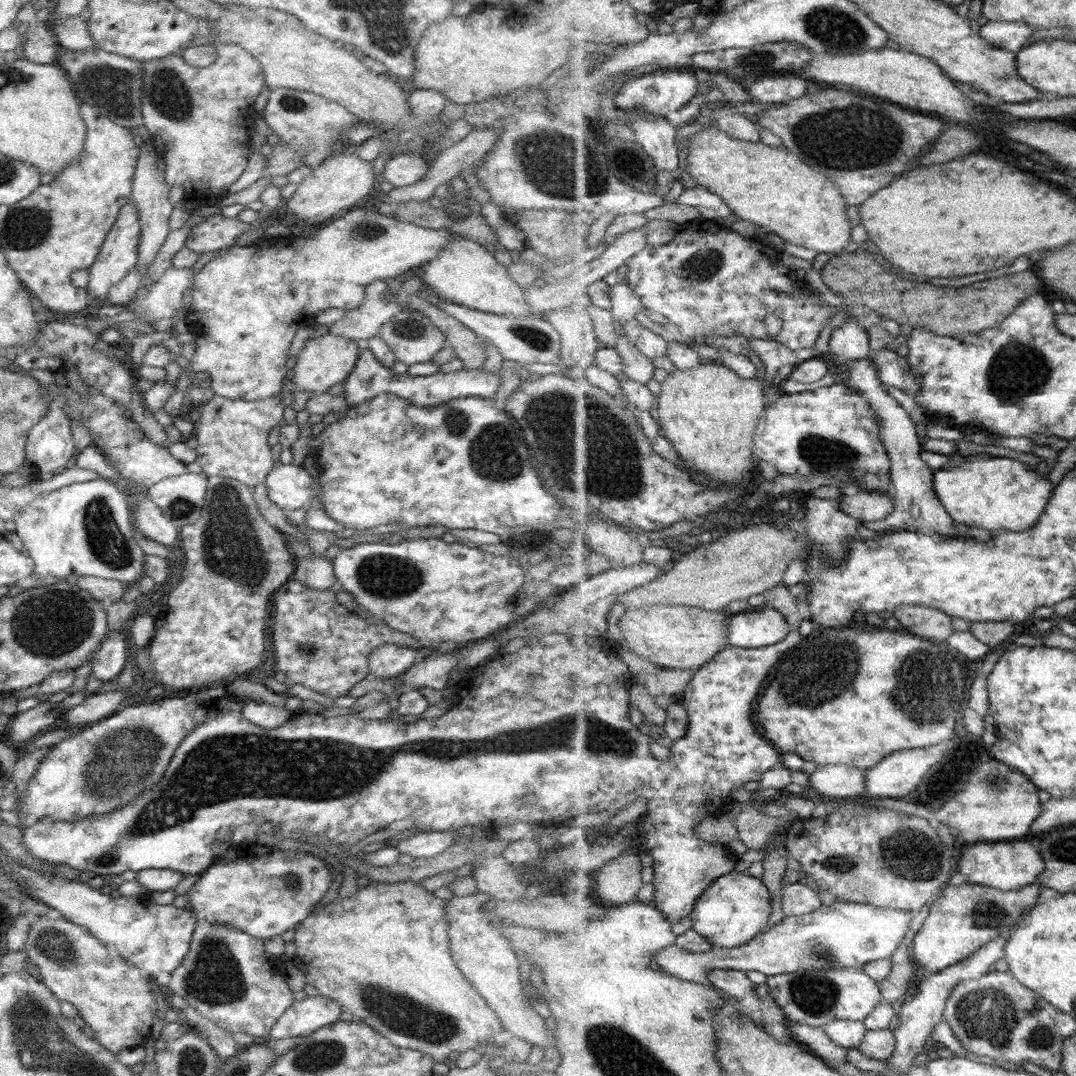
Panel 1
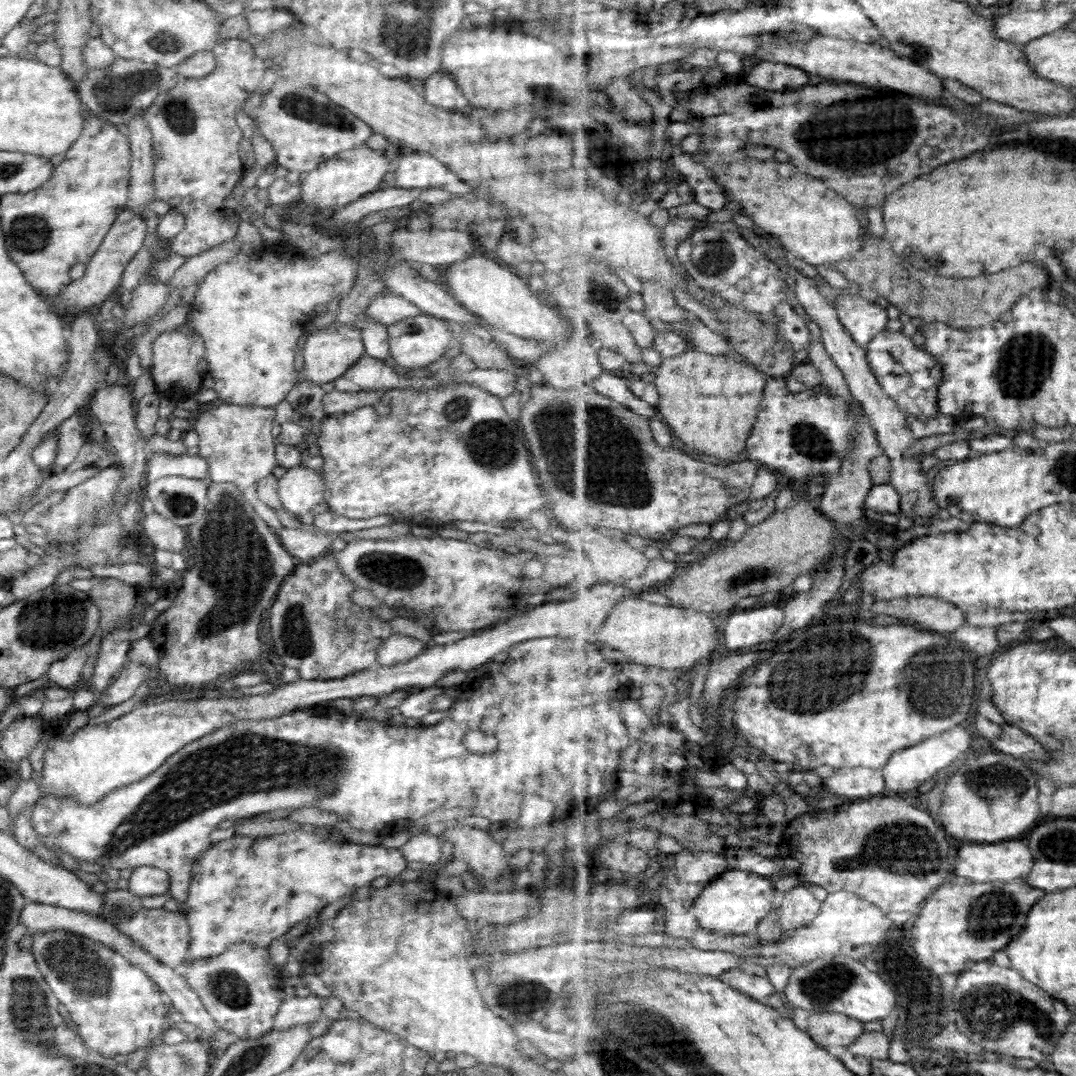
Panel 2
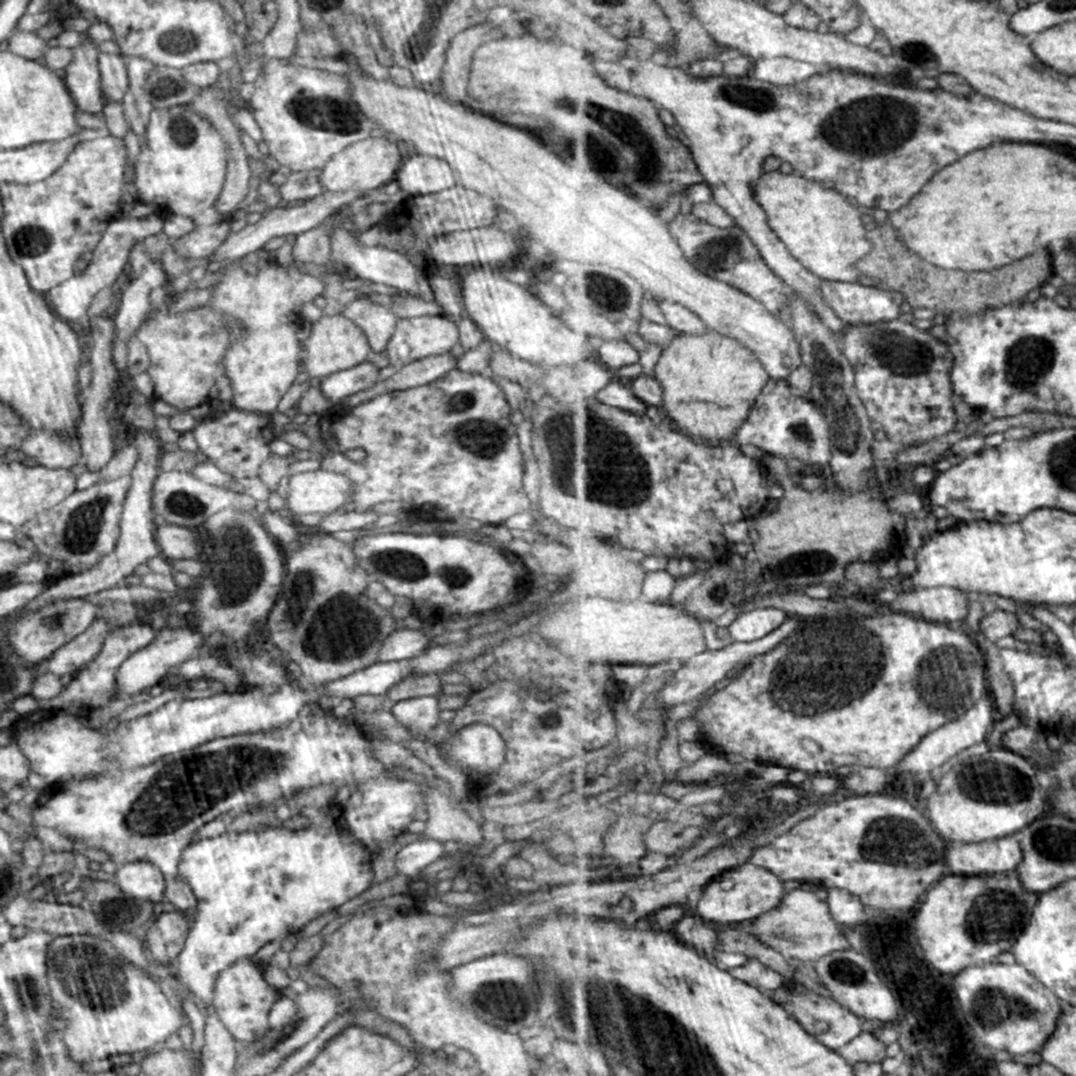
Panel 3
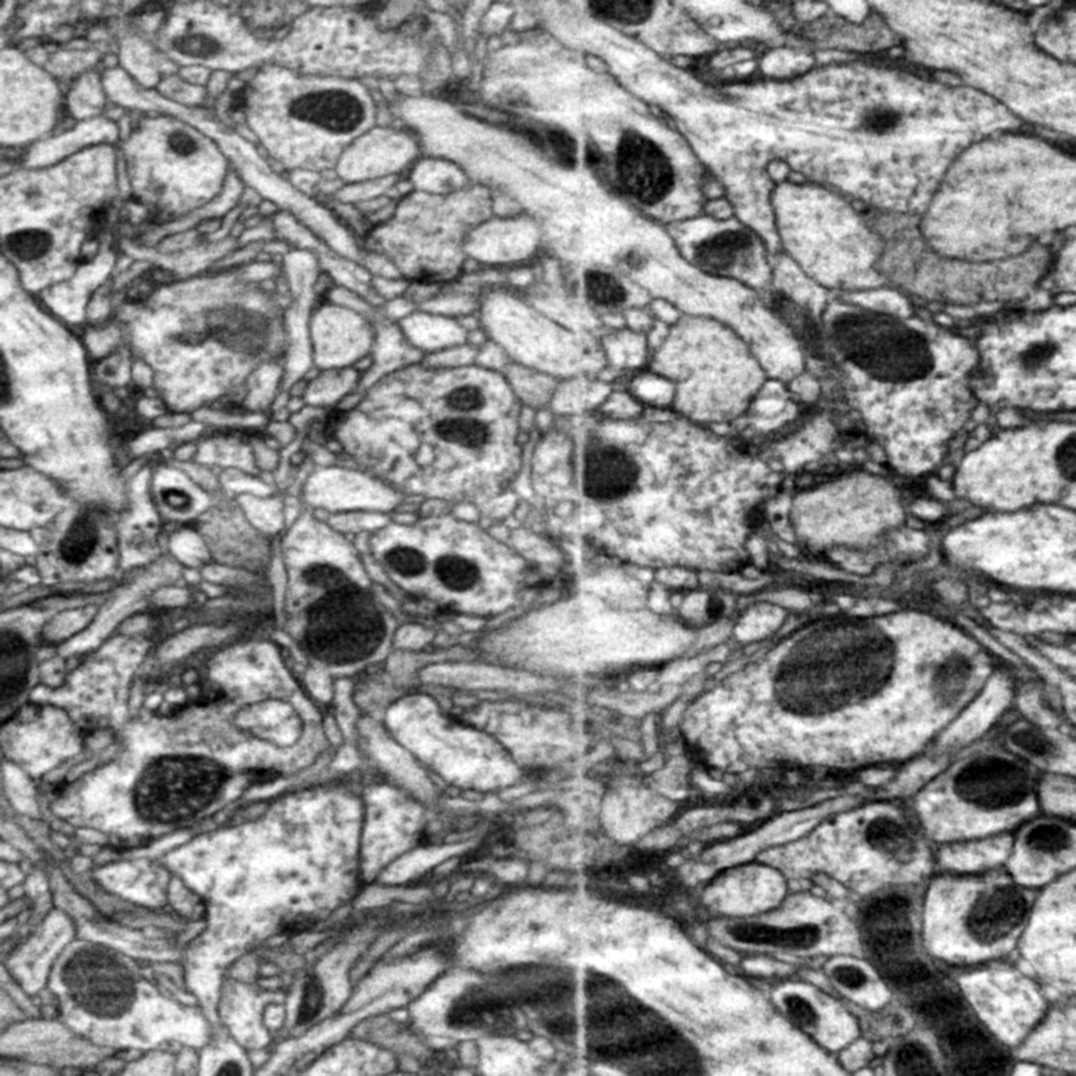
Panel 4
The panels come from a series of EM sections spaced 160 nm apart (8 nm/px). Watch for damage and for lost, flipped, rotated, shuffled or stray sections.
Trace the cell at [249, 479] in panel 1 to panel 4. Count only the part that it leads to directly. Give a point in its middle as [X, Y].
[226, 448]

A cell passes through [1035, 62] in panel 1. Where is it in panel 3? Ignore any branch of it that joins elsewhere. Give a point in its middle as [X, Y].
[1070, 48]

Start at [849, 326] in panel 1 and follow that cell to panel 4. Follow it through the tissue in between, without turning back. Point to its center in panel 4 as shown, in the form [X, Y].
[889, 301]

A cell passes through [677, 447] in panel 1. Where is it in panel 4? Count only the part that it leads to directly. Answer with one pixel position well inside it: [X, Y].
[717, 375]

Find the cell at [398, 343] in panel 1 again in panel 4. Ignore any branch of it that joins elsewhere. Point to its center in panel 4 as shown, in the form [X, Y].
[427, 333]

